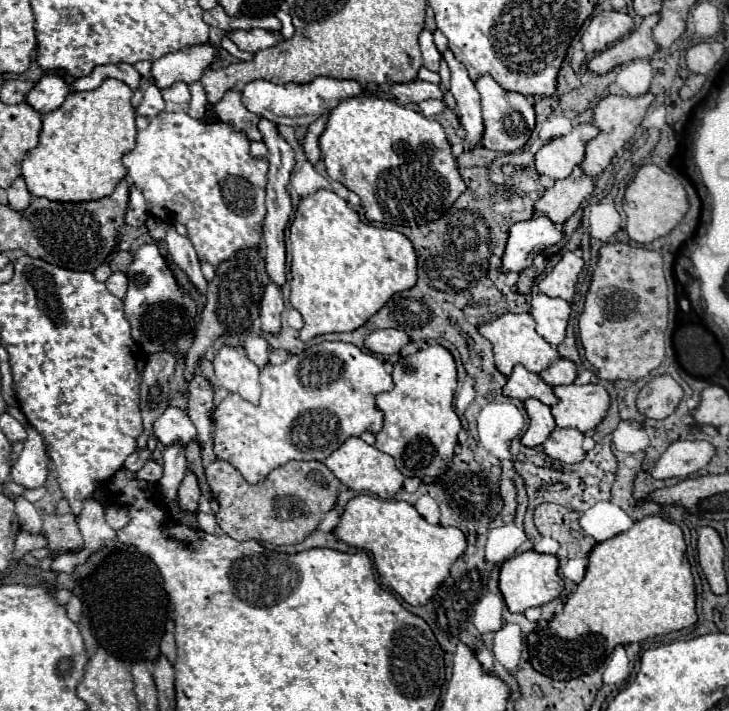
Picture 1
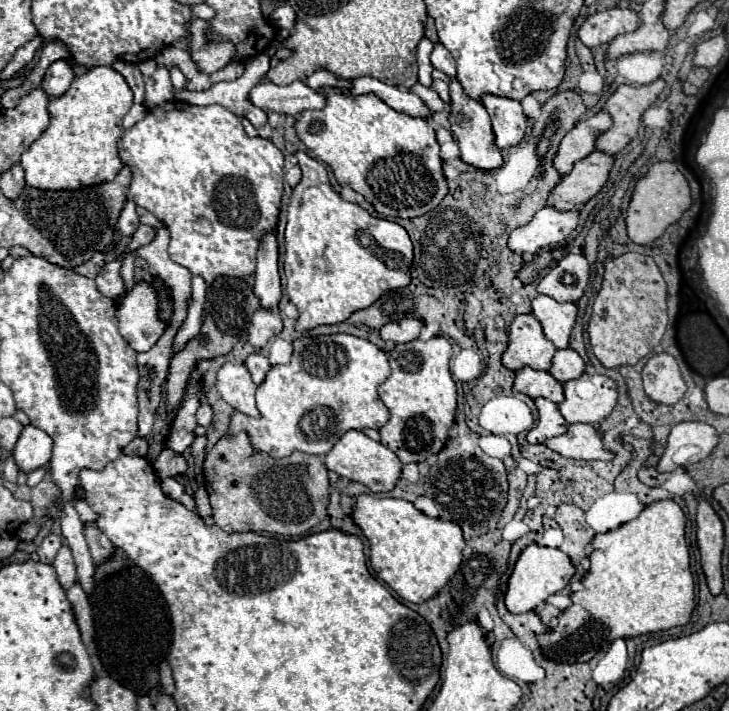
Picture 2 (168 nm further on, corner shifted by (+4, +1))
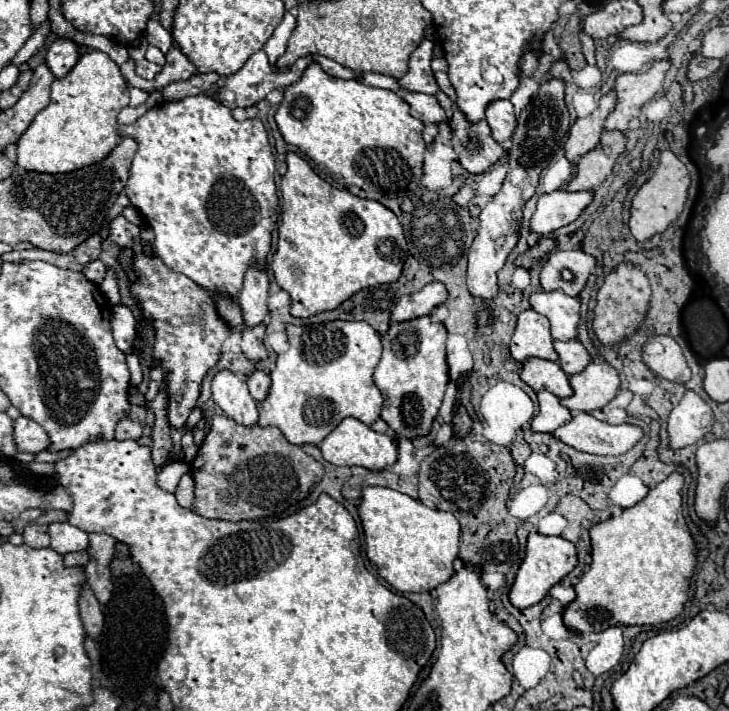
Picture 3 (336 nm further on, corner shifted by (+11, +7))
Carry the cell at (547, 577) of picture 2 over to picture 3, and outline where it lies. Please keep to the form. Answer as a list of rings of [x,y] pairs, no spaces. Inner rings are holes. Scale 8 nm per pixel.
[[[532,531],[528,535],[528,547],[526,547],[526,557],[516,573],[516,581],[510,589],[510,603],[518,609],[526,609],[528,605],[536,605],[540,603],[548,591],[560,581],[564,579],[578,563],[578,553],[574,543],[570,543],[564,537],[548,537],[548,535],[540,535],[536,531]]]

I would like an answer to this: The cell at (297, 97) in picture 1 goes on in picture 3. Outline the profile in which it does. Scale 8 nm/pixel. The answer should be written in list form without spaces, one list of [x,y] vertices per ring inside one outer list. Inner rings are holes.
[[[404,93],[404,99],[410,105],[410,115],[422,123],[442,123],[448,121],[446,111],[440,107],[438,99],[424,93]]]

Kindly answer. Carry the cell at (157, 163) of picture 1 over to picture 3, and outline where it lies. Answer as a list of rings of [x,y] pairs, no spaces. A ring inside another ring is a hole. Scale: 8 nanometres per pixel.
[[[200,93],[194,97],[180,99],[180,101],[170,101],[170,103],[164,101],[162,105],[148,109],[138,121],[134,121],[130,125],[122,125],[120,135],[134,137],[140,145],[138,153],[132,161],[130,177],[128,177],[128,183],[124,189],[126,189],[126,195],[130,197],[132,205],[144,217],[144,225],[148,225],[154,231],[154,253],[166,263],[168,269],[172,269],[176,273],[184,273],[186,277],[190,277],[200,287],[214,291],[214,293],[226,293],[232,299],[236,299],[240,289],[242,289],[244,273],[250,267],[264,269],[266,255],[270,251],[270,233],[278,221],[278,195],[276,195],[276,185],[274,185],[274,155],[272,155],[272,147],[268,143],[268,133],[266,133],[262,121],[260,119],[246,119],[240,123],[232,117],[232,111],[226,105],[222,105],[220,101],[212,99],[206,93]]]

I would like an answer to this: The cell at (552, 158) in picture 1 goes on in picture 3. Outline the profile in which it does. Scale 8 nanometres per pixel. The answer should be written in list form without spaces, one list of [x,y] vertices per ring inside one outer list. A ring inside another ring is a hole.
[[[606,93],[600,97],[598,109],[594,113],[590,113],[588,117],[576,119],[576,123],[570,127],[568,141],[564,145],[566,157],[570,161],[580,159],[582,155],[586,155],[588,151],[592,151],[600,145],[600,137],[604,133],[604,121],[612,113],[614,107],[616,107],[616,95]]]

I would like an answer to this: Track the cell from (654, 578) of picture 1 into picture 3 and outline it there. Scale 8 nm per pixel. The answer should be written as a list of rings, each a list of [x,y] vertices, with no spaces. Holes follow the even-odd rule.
[[[674,471],[634,507],[592,525],[592,565],[574,587],[576,599],[562,613],[566,627],[590,635],[612,625],[658,625],[682,613],[698,553],[682,515],[682,485],[682,473]]]

